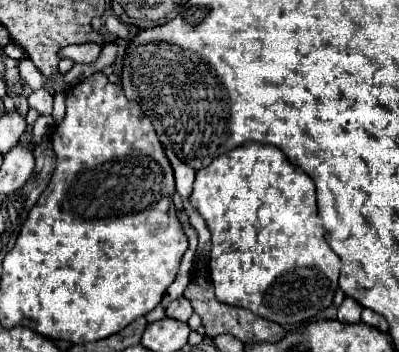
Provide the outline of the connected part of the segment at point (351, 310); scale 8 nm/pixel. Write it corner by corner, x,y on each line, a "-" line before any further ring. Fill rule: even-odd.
346,297
344,303
338,307
338,319
344,323
360,321
360,313
362,313
362,307
352,297

